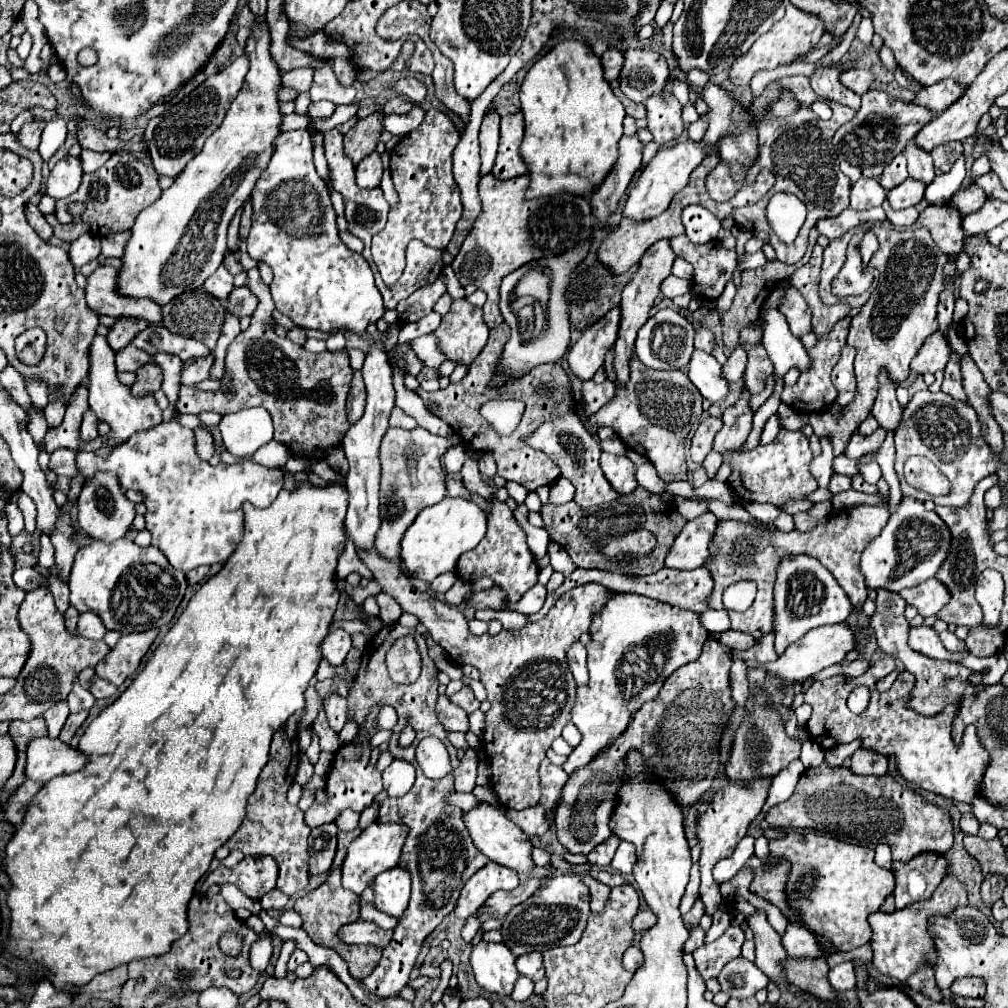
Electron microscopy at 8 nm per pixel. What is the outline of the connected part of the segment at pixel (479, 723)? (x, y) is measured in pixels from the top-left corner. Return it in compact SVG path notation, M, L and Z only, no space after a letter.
M480 710L469 715L470 731L481 736L485 729L485 714Z

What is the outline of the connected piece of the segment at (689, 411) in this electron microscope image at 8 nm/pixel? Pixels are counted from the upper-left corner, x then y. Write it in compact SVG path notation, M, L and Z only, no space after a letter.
M635 353L629 361L629 381L625 387L617 387L615 397L607 401L595 415L591 415L591 423L597 427L611 427L625 443L625 447L647 457L657 467L661 479L685 481L685 437L699 423L699 417L703 413L701 393L697 387L693 387L693 383L689 383L689 379L685 379L685 373L679 369L649 369L637 359Z

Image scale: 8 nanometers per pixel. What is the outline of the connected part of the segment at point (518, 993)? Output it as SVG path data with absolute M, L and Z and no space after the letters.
M519 975L511 997L517 1002L523 1002L533 993L534 982L524 975Z

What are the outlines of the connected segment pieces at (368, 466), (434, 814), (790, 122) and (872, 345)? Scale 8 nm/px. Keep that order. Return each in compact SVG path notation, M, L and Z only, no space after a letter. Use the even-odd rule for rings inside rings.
M373 343L371 353L365 359L363 365L363 381L367 387L367 405L365 405L365 415L349 427L343 439L343 449L345 457L349 461L349 471L345 477L347 491L349 491L349 507L347 507L347 519L345 527L357 547L373 547L375 533L381 525L379 521L379 475L381 475L381 465L377 459L377 447L389 429L389 413L395 407L395 391L391 385L391 365L387 363L385 355L385 345L383 343Z
M419 767L415 771L417 779L411 791L399 799L387 797L381 803L377 819L379 823L399 823L409 829L399 857L399 867L409 871L413 879L409 907L405 909L405 915L399 917L392 940L383 949L381 963L371 971L371 975L363 979L365 987L379 997L399 995L399 991L409 981L409 973L415 967L417 955L427 935L455 909L459 893L471 875L489 863L485 855L475 851L469 833L465 831L465 823L461 823L461 809L443 801L445 795L455 791L453 775L433 781L427 779Z
M795 75L795 77L783 77L783 79L777 79L773 83L769 83L765 87L765 91L753 99L753 105L749 107L749 111L753 111L753 119L759 121L757 125L757 137L759 137L759 155L755 159L753 165L749 165L746 172L745 182L754 182L758 171L761 167L767 167L767 169L773 169L775 177L777 177L777 183L775 187L761 199L757 201L753 207L743 207L743 209L733 209L733 219L739 227L743 229L749 229L749 231L767 231L769 237L771 237L771 245L775 247L776 257L779 261L788 265L794 264L801 260L804 256L808 241L808 235L810 232L810 223L813 225L813 221L817 219L825 219L825 217L833 217L833 215L839 215L841 211L845 211L849 207L849 189L851 189L851 183L845 175L841 175L841 169L837 167L837 157L835 157L835 151L833 151L833 143L831 143L831 137L833 133L843 125L847 123L849 119L853 119L855 111L851 107L845 107L845 105L839 105L839 103L831 103L831 109L833 109L833 117L829 121L821 121L819 117L815 117L815 113L811 111L811 103L819 101L819 97L815 95L815 91L811 89L807 77L803 75ZM781 91L789 91L797 103L799 103L799 109L789 115L789 117L773 117L769 113L769 107L771 103L777 99L777 95ZM775 193L793 193L797 195L805 207L807 207L807 223L804 223L801 227L801 231L795 241L792 244L786 244L771 231L769 223L767 223L767 217L765 217L765 207L771 199L771 195Z
M875 227L873 233L879 239L879 249L871 263L879 271L879 281L869 301L861 307L859 315L853 317L847 335L847 343L857 347L855 399L835 419L829 409L809 415L809 425L813 427L815 435L829 437L835 457L845 451L853 431L871 413L879 389L879 371L885 369L893 383L905 381L909 377L909 363L919 353L923 341L939 329L937 301L943 285L943 265L947 263L947 255L935 245L931 237L921 237L919 229L897 231Z

